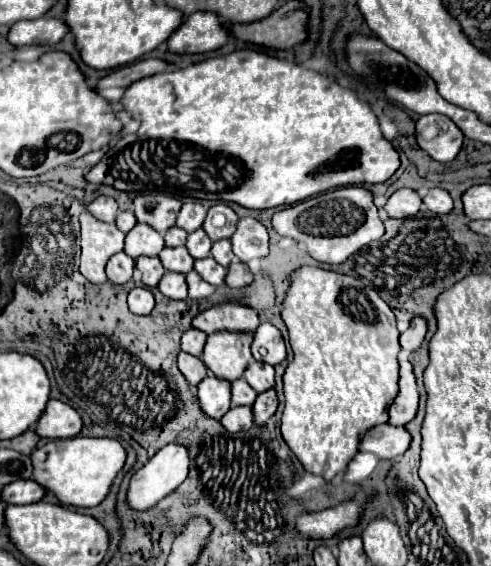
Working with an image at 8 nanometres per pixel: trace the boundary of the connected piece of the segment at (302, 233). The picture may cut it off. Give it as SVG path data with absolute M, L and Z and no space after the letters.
M360 186L338 188L284 208L272 216L272 228L280 236L290 236L296 242L302 242L310 256L324 264L342 264L348 256L358 252L362 246L380 240L384 234L384 224L378 218L372 192Z

